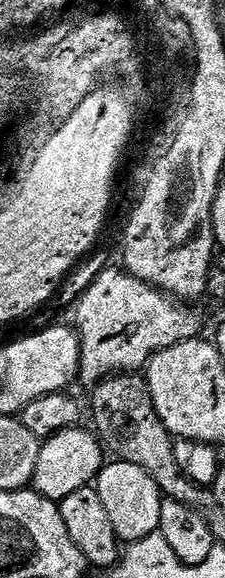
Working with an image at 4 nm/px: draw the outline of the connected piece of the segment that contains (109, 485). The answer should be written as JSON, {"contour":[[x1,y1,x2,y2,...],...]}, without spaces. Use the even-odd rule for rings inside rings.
{"contour":[[114,459,110,465,103,464,96,478,96,488,104,508,108,511,110,522,116,531,119,542,139,541,148,535,159,532,160,507,164,500,160,487,144,467,136,463]]}

